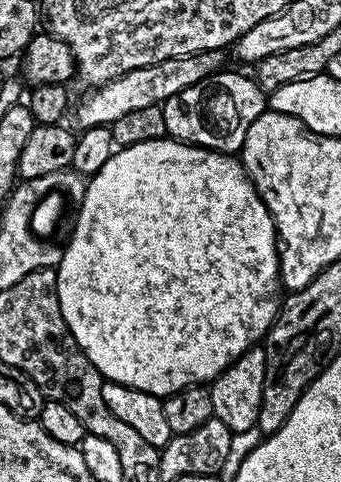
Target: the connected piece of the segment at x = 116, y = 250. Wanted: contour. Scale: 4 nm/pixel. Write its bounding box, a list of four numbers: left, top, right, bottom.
[55,136,282,399]

